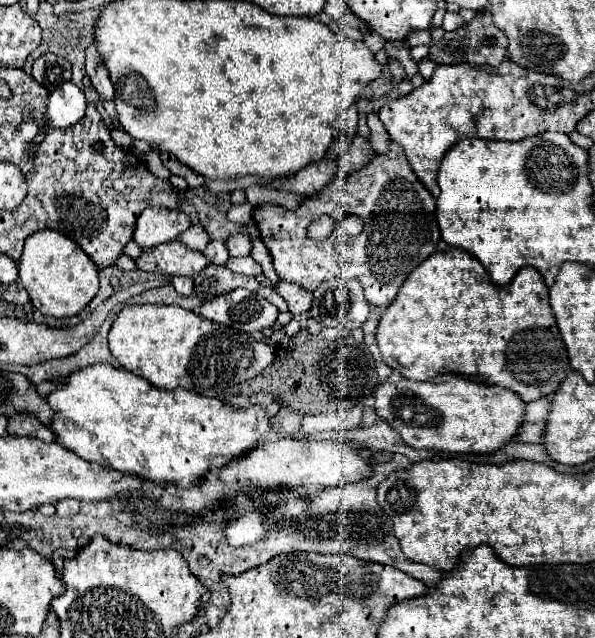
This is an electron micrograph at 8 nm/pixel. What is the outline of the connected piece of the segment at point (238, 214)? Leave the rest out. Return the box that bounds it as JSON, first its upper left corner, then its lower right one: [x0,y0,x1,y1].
[227,203,253,225]

